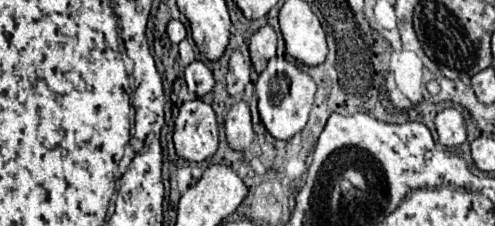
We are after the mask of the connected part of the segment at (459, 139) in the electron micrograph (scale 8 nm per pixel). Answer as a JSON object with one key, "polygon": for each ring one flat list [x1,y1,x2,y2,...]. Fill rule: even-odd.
{"polygon":[[444,108,436,116,436,130,438,130,438,140,444,146,460,146,462,142,466,142,464,116,456,108]]}

